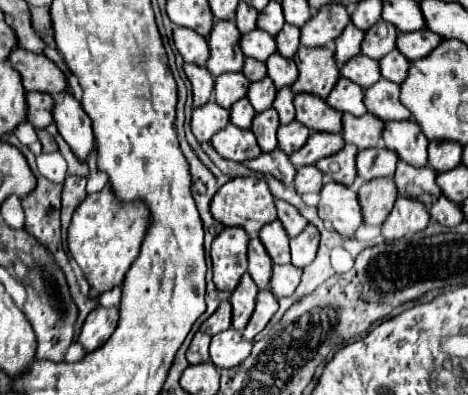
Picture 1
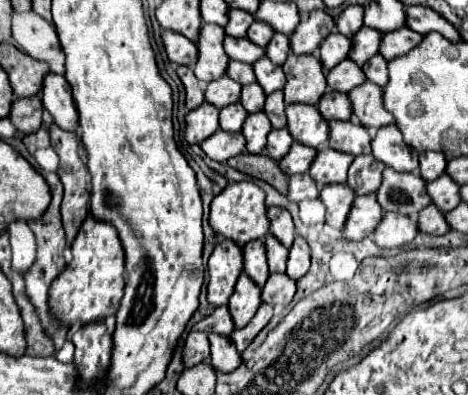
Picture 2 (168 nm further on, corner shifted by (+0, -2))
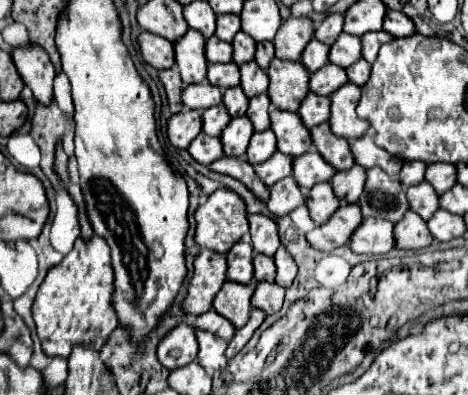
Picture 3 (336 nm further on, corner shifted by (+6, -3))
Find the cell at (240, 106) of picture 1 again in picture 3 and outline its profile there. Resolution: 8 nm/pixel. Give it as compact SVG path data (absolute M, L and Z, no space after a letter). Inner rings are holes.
M222 104L206 108L202 112L202 132L208 136L220 136L228 122L230 122L230 116Z

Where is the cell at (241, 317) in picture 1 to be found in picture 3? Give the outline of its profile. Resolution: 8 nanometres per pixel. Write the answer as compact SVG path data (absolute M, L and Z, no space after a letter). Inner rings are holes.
M224 282L222 290L214 298L214 310L228 318L236 328L242 328L244 322L248 322L250 312L250 296L254 288L250 284L238 284L238 282Z

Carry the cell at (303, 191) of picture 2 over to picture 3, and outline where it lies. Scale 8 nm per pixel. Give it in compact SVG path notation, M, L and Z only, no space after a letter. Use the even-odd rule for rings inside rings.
M286 176L284 180L280 180L272 186L270 198L266 202L268 210L278 218L290 214L294 208L298 208L302 204L304 204L304 196L302 196L302 192L292 176Z

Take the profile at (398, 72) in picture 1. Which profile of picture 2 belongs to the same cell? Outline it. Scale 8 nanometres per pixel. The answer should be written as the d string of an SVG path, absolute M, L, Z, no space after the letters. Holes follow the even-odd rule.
M374 55L366 65L362 65L362 69L364 69L366 77L368 77L372 83L380 85L380 87L384 87L386 81L390 79L390 77L388 77L388 61L386 61L382 55Z

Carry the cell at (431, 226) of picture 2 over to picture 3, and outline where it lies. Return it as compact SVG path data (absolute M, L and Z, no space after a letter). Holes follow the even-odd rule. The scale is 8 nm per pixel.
M408 210L394 226L394 240L400 250L420 250L432 244L432 234L428 232L426 222L416 212Z

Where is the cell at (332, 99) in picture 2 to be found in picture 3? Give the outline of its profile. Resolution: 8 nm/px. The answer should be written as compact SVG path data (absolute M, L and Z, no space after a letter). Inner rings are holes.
M310 92L302 100L302 106L298 110L298 116L300 116L300 120L302 120L302 124L306 128L312 128L312 126L322 124L330 116L330 102L328 102L328 98Z

